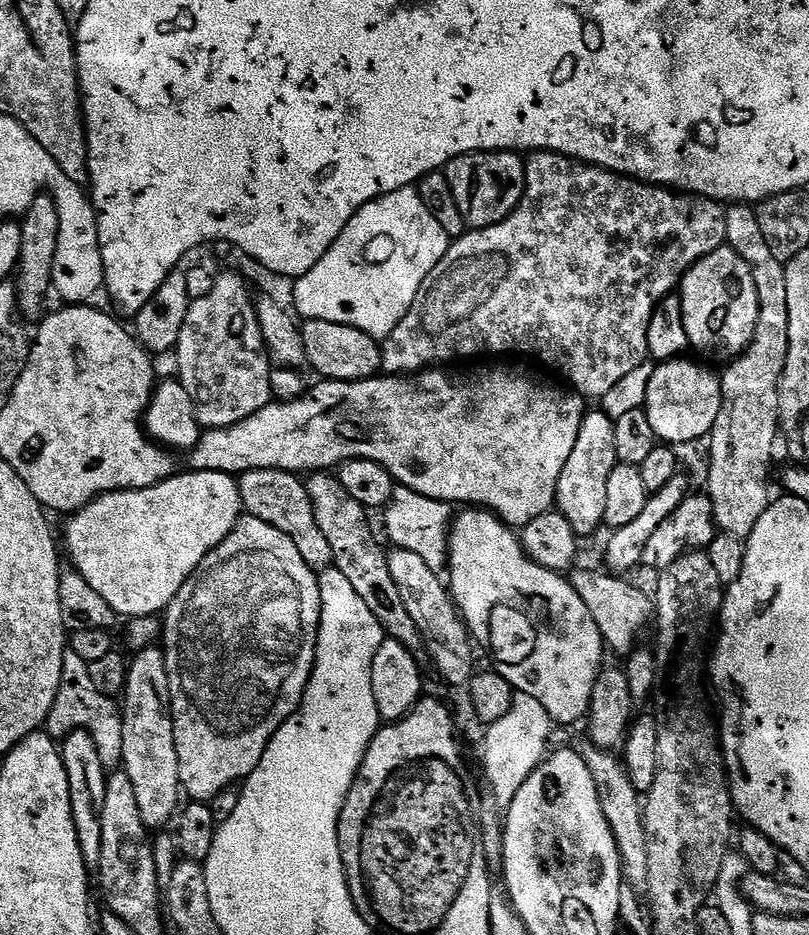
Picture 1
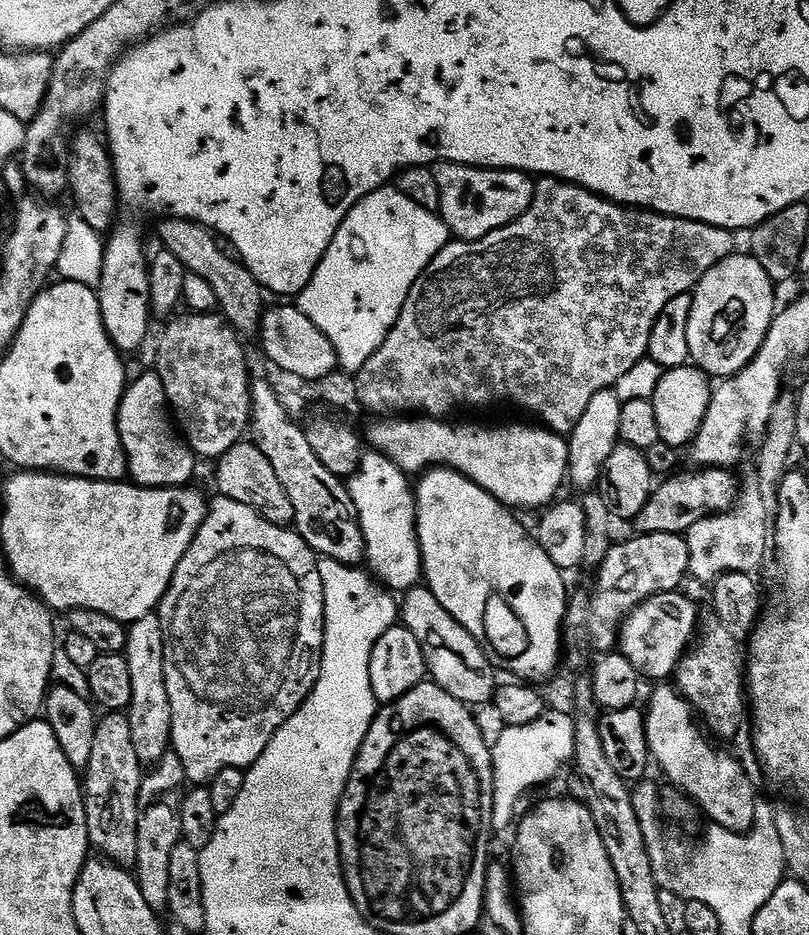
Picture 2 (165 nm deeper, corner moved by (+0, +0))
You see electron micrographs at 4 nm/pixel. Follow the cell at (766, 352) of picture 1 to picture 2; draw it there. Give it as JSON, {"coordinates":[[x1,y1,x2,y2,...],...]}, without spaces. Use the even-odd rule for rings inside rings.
{"coordinates":[[748,474,748,477,743,477,740,494,736,497,736,504,733,508,726,510,725,512,717,512,716,515,708,516,705,520,699,520,699,522,697,522,696,525,688,531,686,539,690,546,690,566,688,567,688,571,691,579,694,578,696,580,708,580,707,582,715,582,715,580,720,576,725,576,731,572,746,572,749,574,755,573,757,571,755,568,763,562,764,555,766,555,767,552,769,555,770,552,770,521,766,518,766,502,762,502,762,490,760,489,760,483,756,480,755,475]]}

